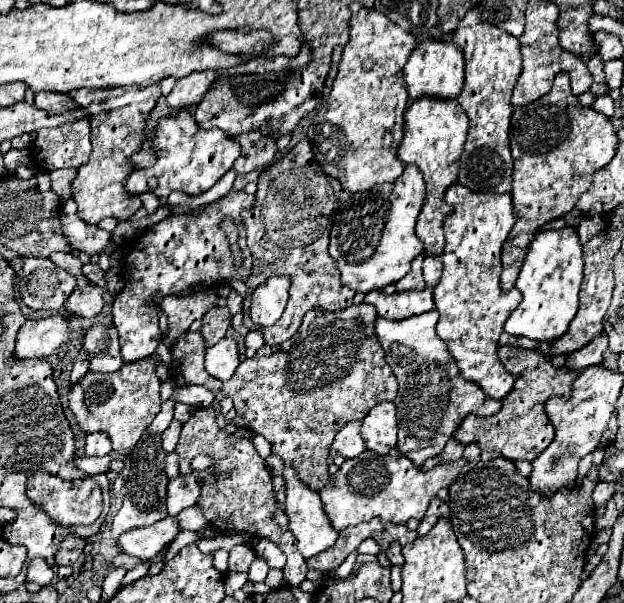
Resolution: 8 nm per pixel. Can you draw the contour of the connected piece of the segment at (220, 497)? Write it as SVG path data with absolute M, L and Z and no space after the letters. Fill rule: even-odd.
M200 407L192 413L192 417L184 423L180 441L176 445L176 453L180 457L180 473L188 473L190 461L198 453L206 453L214 459L214 471L210 473L200 473L192 471L196 481L200 483L202 495L198 499L198 507L204 511L204 517L208 523L220 531L250 531L258 537L272 539L288 557L288 563L284 567L284 577L288 585L300 587L300 583L306 579L306 561L296 549L296 539L290 531L284 531L276 525L272 519L274 507L276 507L276 497L272 489L272 477L270 471L266 469L264 459L258 455L250 439L238 439L236 435L230 435L222 431L216 423L216 413L210 407Z

